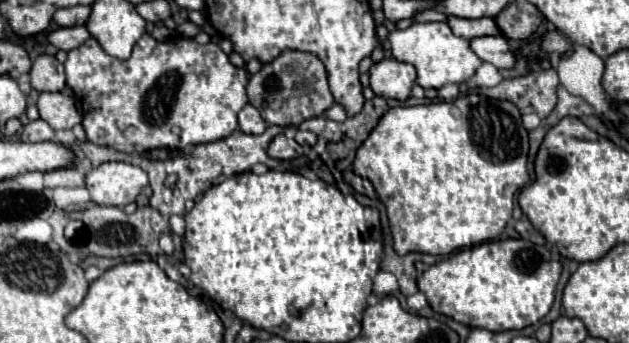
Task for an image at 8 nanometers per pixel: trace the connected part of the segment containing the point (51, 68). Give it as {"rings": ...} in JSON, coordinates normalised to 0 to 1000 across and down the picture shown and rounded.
{"rings":[[[64,160],[51,190],[48,242],[60,271],[99,265],[105,254],[99,184],[92,184],[92,172],[83,160]]]}

